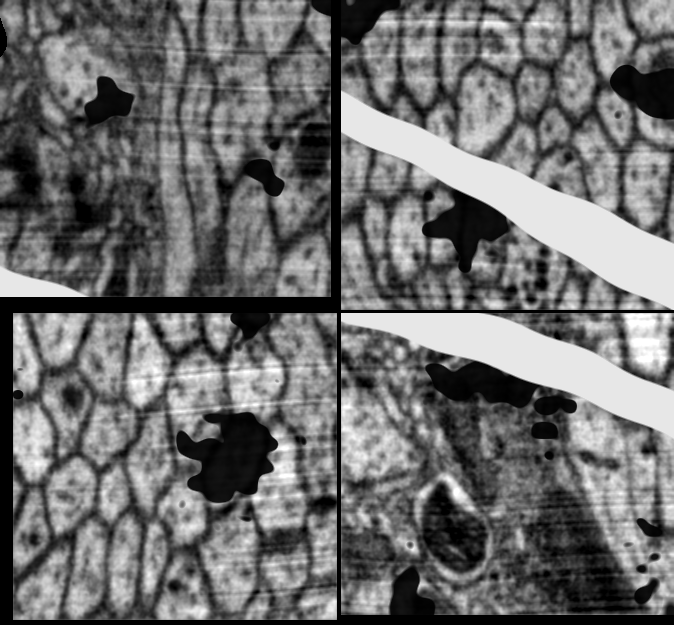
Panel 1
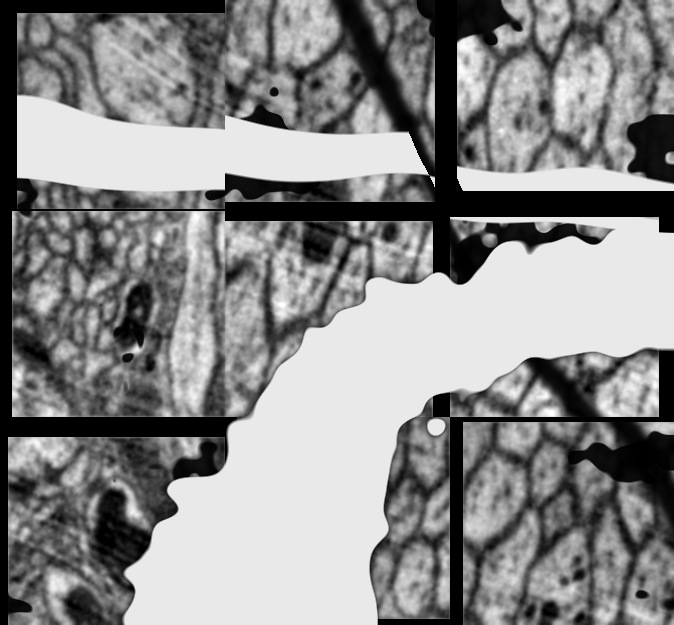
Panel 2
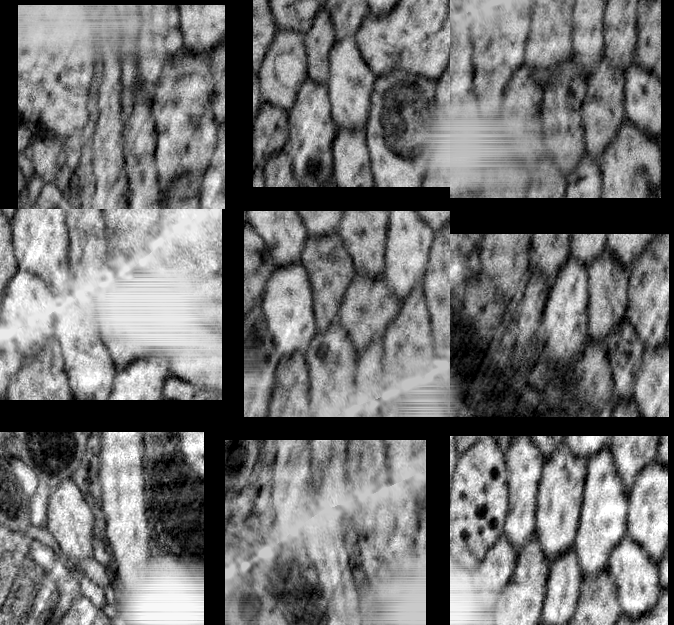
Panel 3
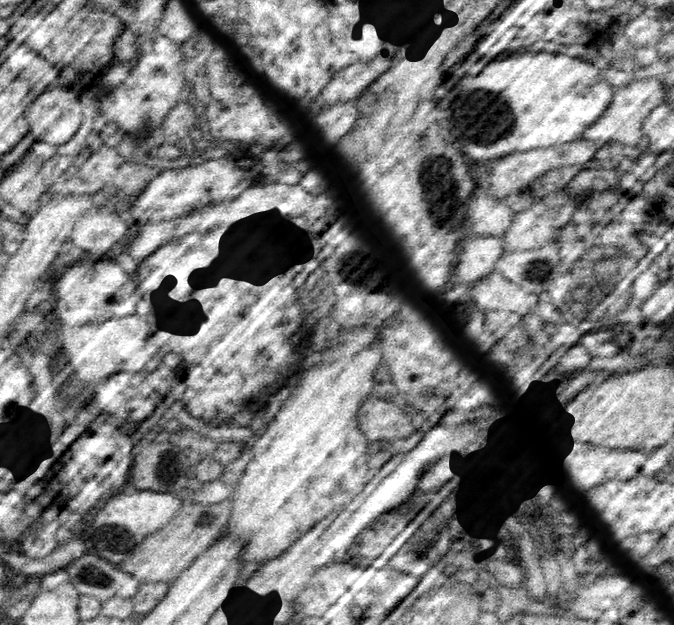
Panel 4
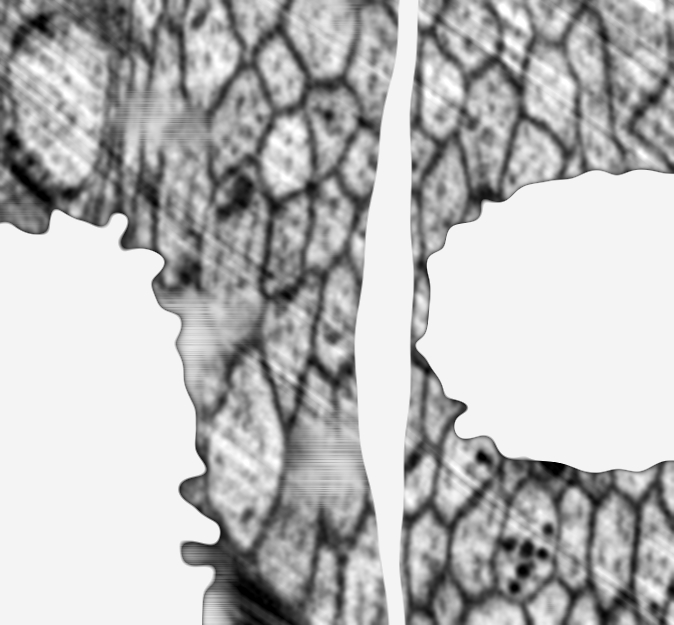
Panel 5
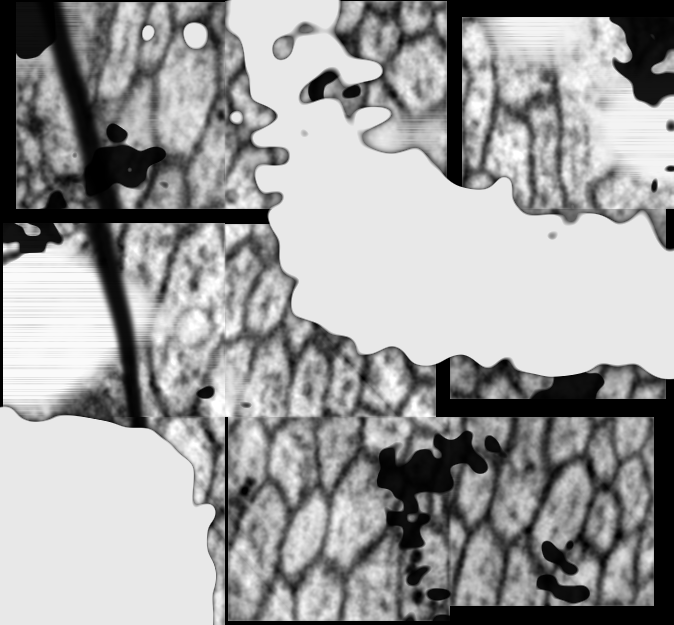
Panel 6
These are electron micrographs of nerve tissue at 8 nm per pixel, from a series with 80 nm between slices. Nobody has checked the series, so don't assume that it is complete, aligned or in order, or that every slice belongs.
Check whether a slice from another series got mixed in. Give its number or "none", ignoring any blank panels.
4

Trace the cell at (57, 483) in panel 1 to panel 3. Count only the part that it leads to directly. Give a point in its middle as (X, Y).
(332, 356)

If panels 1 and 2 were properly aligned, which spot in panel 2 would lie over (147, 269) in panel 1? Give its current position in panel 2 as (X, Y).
(167, 315)

